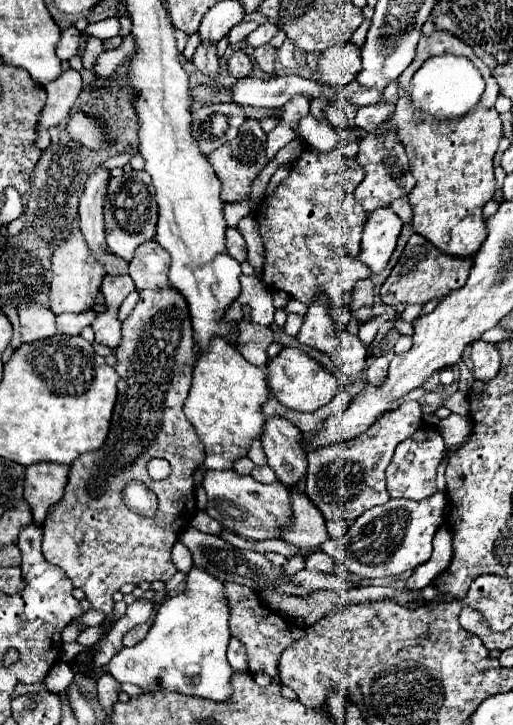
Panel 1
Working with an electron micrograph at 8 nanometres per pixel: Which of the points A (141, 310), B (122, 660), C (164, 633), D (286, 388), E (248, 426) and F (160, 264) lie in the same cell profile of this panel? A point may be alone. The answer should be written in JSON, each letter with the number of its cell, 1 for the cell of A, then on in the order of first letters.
{"A":1,"B":2,"C":2,"D":3,"E":4,"F":5}

